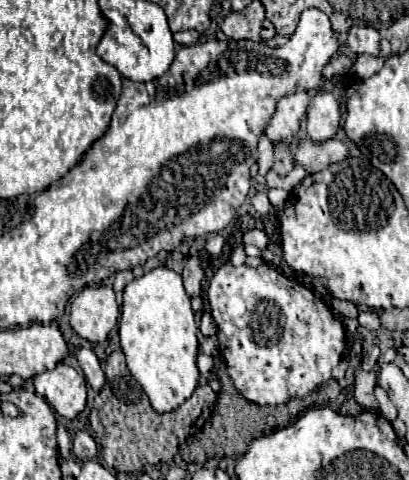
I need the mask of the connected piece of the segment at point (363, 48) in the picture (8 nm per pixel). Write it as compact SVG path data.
M353 26L347 36L347 46L353 54L371 54L379 56L379 32L371 26Z

